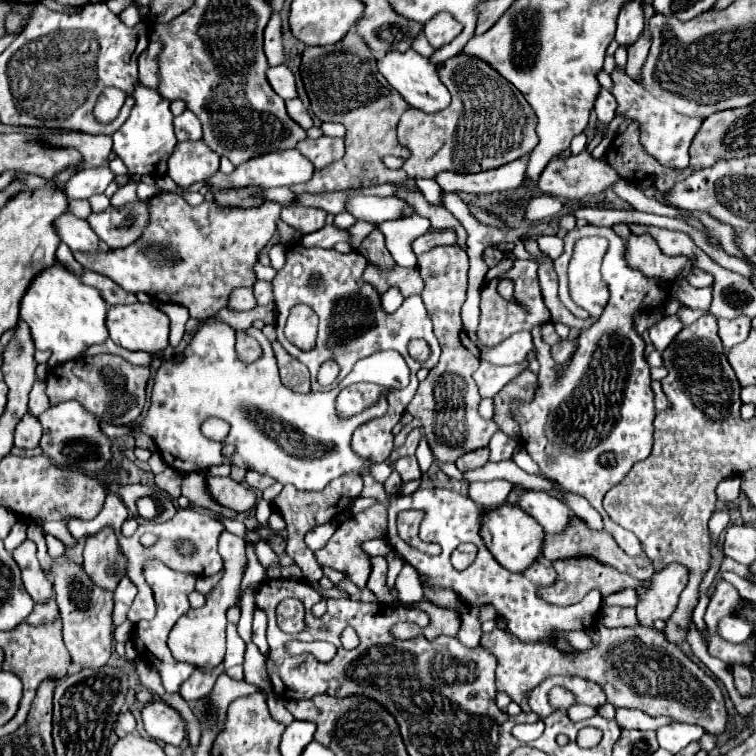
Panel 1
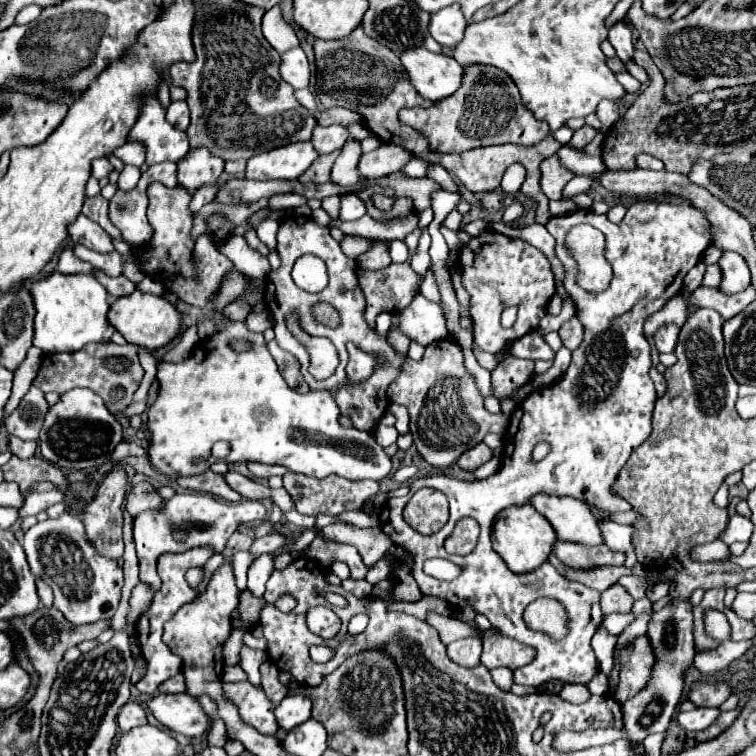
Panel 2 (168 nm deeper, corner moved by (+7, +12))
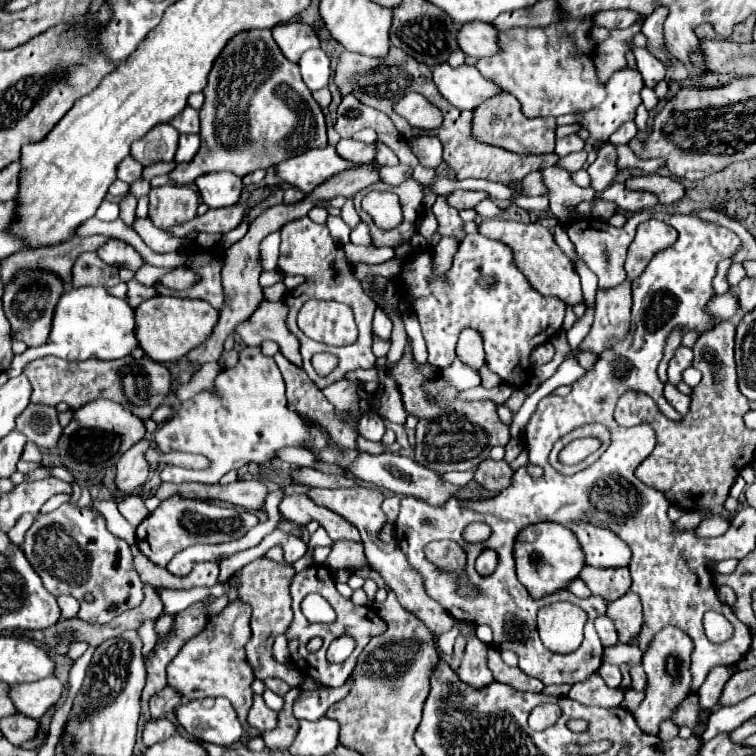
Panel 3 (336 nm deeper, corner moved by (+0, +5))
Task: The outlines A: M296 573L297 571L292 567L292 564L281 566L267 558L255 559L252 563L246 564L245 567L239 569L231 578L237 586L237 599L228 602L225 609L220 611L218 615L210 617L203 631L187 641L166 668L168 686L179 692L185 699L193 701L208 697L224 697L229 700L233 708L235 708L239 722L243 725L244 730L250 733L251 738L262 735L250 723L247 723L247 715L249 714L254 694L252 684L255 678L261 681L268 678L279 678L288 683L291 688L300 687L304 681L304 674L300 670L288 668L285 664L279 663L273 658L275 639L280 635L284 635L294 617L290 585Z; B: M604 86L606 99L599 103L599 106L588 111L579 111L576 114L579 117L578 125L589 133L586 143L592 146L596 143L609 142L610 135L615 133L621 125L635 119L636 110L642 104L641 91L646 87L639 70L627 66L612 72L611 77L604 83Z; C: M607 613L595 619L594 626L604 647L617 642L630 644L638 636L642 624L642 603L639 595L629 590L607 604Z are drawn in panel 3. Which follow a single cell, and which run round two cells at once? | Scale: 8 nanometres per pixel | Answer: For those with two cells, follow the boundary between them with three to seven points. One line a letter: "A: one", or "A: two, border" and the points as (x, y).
A: two, border (237, 598), (251, 609), (251, 633), (244, 648), (246, 661), (256, 677)
B: one
C: two, border (606, 614), (613, 624), (618, 641)

